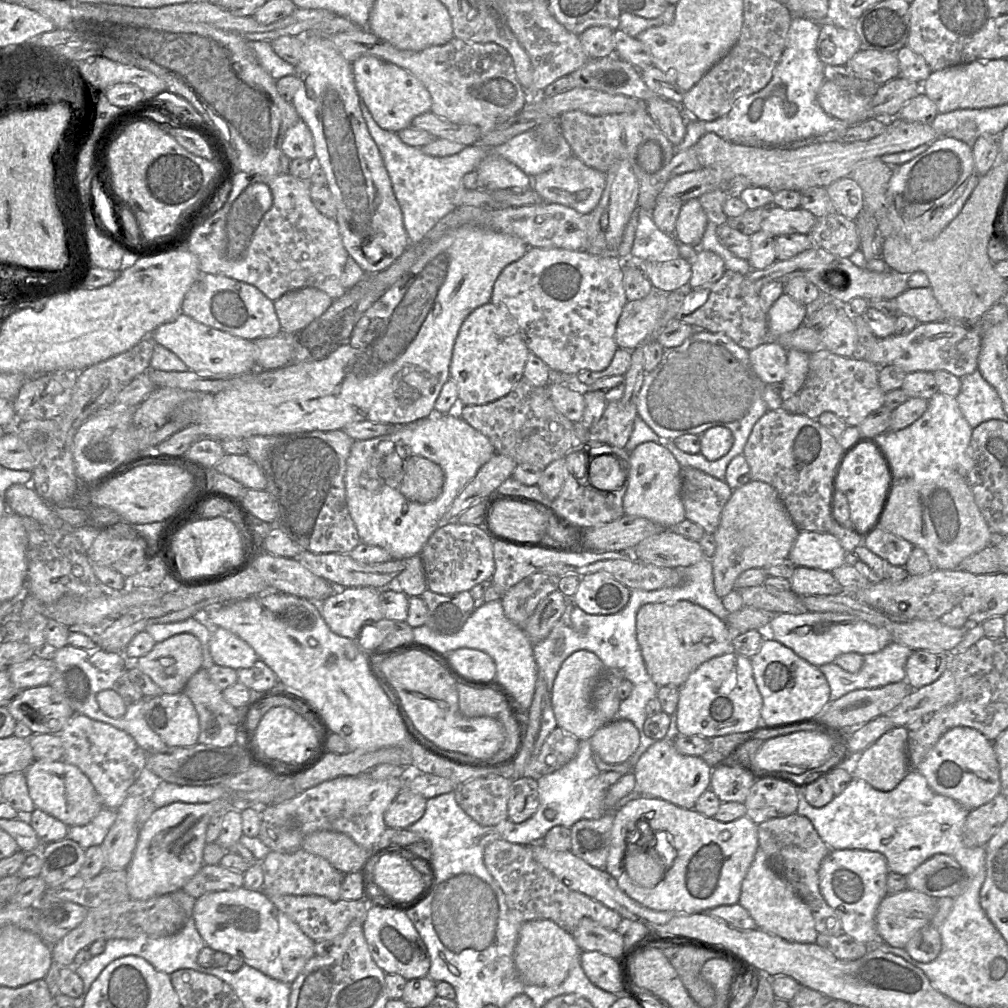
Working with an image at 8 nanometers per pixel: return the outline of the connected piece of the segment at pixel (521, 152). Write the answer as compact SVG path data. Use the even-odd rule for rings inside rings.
M534 129L524 131L512 137L505 143L490 148L490 152L485 153L485 156L490 154L499 155L505 158L530 177L534 177L538 174L550 170L551 168L561 164L573 155L572 150L563 135L559 136L559 143L554 152L544 151L541 143L539 142L539 138L535 134Z

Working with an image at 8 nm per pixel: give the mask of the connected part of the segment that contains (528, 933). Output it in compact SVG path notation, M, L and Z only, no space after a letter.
M548 919L531 920L523 923L519 930L514 952L514 963L520 979L526 985L556 987L568 976L583 951L572 934Z

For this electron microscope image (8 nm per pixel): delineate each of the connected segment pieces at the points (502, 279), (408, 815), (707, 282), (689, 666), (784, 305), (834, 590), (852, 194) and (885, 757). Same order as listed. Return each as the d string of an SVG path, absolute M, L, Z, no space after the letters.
M530 247L520 259L510 263L500 272L493 285L491 302L496 306L505 308L515 318L529 351L539 357L554 374L574 377L581 371L603 371L609 366L619 348L615 341L615 331L622 309L627 302L623 286L622 260L616 255L594 255L587 251L557 247Z
M403 789L384 813L386 828L406 829L424 815L426 803L421 794Z
M698 249L695 257L691 260L692 276L689 280L690 289L710 286L717 282L726 271L723 259L711 252Z
M689 601L641 606L636 615L636 638L646 669L659 687L680 687L702 663L732 651L726 621Z
M783 293L767 311L769 337L777 339L803 325L806 307Z
M796 567L789 581L791 591L799 597L838 595L845 592L831 572L807 567Z
M843 177L826 187L836 212L855 220L864 209L863 191L851 177Z
M895 726L861 752L849 766L854 778L860 778L879 791L893 790L910 771L907 755L908 729Z

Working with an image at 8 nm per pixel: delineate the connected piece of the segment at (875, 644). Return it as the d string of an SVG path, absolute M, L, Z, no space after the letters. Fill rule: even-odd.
M836 612L780 613L773 617L766 634L816 667L832 663L844 653L876 653L893 642L885 628L873 626L850 614Z

